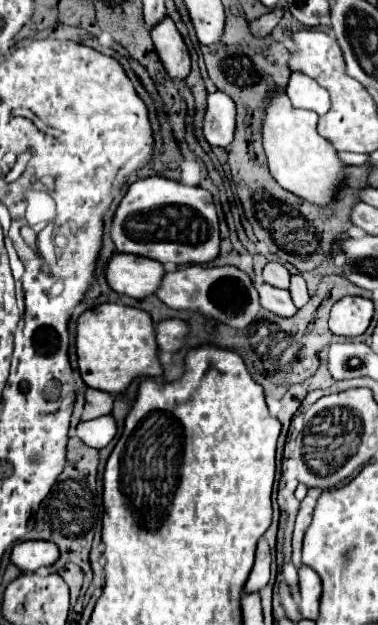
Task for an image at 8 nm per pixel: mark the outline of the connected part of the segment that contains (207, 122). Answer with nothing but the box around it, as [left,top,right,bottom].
[202,91,236,147]

